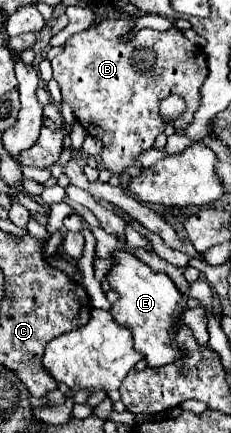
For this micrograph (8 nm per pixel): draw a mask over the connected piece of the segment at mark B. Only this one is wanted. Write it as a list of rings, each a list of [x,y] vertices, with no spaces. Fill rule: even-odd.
[[[133,17],[101,19],[83,33],[71,35],[63,53],[51,59],[53,79],[63,91],[63,103],[71,105],[77,121],[91,137],[105,143],[101,159],[105,169],[113,173],[131,167],[133,159],[151,149],[157,135],[164,132],[159,103],[167,95],[183,97],[189,107],[189,115],[177,117],[174,126],[185,129],[191,123],[199,105],[199,87],[209,75],[205,53],[177,29],[141,29],[133,41],[121,43],[121,33],[129,33],[133,25]]]

